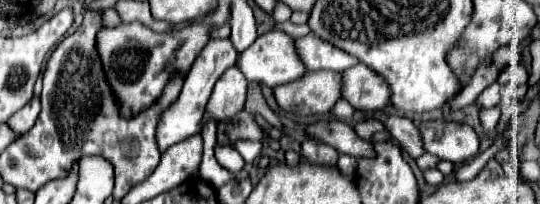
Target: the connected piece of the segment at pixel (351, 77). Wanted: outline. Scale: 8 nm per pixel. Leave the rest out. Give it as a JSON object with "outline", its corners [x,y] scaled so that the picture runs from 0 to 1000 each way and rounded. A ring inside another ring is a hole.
{"outline":[[[659,314],[633,353],[633,480],[663,539],[707,539],[719,510],[719,422],[681,324]]]}

